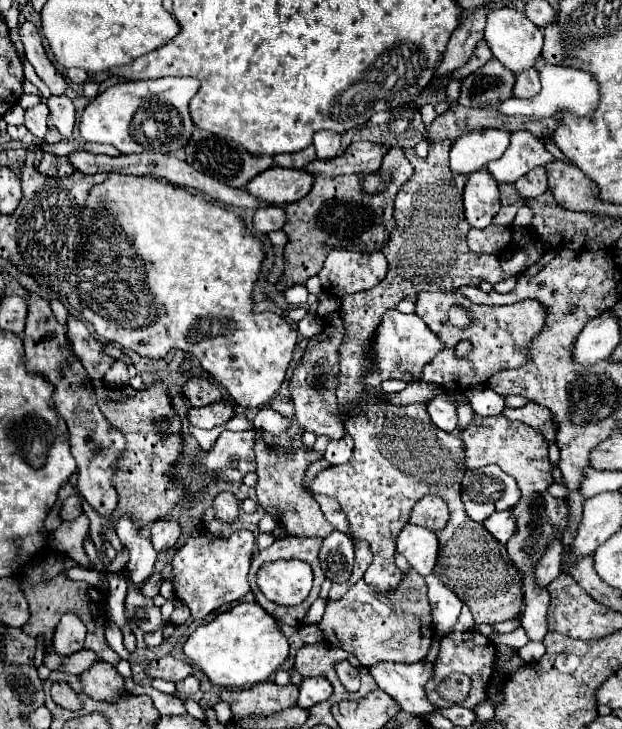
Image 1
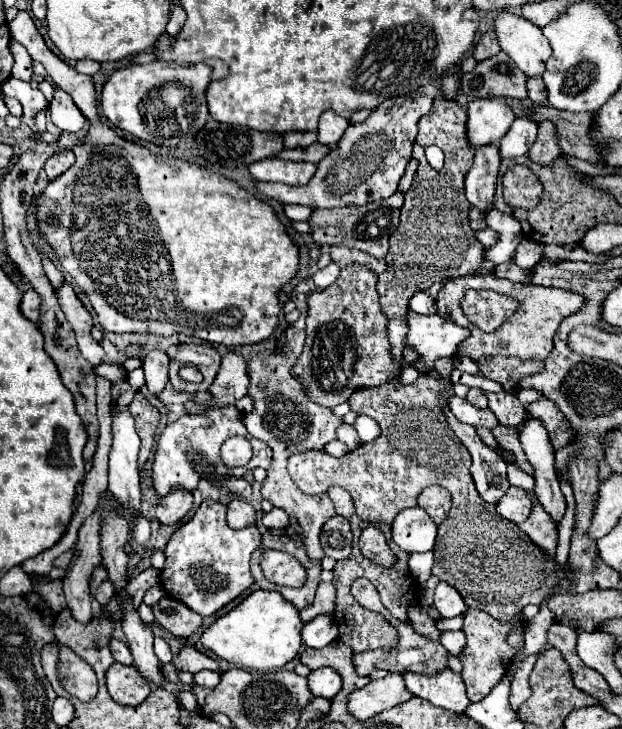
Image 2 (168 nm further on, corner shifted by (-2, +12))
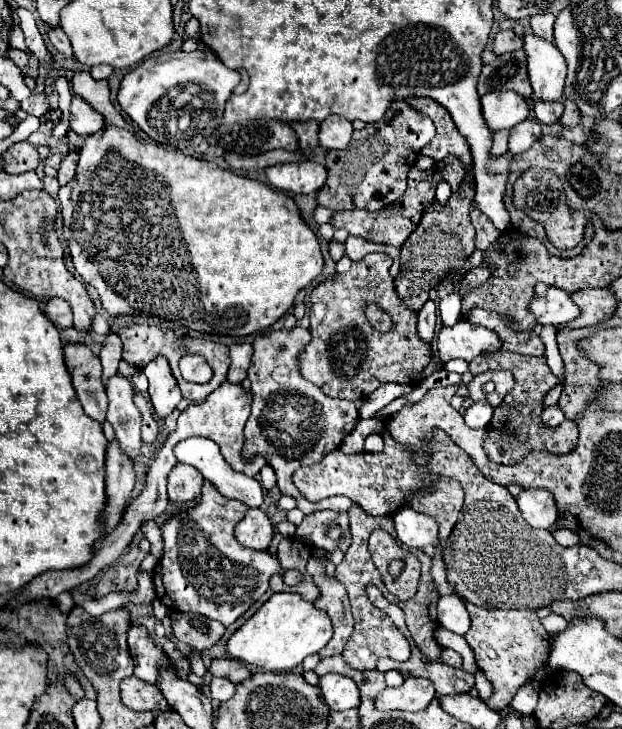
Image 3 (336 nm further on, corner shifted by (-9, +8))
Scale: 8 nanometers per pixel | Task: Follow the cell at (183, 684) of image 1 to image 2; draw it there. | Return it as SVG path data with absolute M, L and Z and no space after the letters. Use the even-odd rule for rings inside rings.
M202 670L194 674L194 684L204 686L204 688L214 688L220 682L220 674L212 672L212 670Z

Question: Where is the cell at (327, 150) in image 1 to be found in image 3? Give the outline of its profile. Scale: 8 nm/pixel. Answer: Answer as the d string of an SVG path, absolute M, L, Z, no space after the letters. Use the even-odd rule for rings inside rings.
M329 116L321 122L319 128L319 144L325 150L343 150L347 148L347 144L351 142L351 134L353 134L353 126L349 120L341 118L341 116Z

